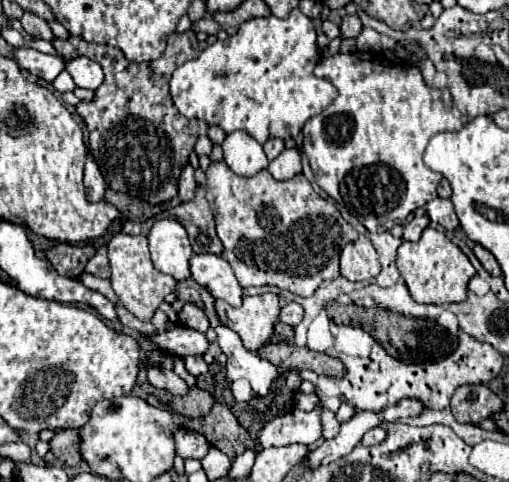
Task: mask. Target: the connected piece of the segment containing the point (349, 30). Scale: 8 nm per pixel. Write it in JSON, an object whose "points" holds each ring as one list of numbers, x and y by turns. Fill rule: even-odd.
{"points":[[343,16,343,24,341,24,341,36,343,38,357,38,359,32,363,30,363,24,359,18,355,16]]}

